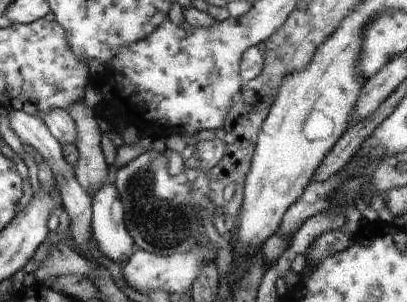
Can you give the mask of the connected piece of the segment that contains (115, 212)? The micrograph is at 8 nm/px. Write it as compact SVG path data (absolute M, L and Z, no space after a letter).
M104 185L91 197L91 232L108 259L122 266L132 257L136 243L125 226L123 203L115 185Z

